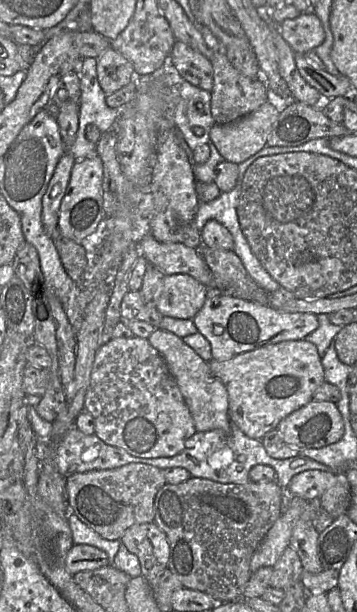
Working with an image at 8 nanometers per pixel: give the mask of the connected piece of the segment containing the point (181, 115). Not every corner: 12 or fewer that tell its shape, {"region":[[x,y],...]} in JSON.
{"region":[[174,71],[172,122],[193,151],[212,143],[211,93]]}

